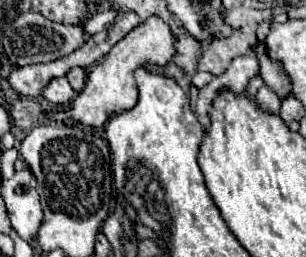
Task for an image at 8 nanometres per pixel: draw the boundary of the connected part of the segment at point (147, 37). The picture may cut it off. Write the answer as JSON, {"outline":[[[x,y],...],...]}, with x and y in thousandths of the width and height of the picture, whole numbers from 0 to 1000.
{"outline":[[[490,62],[477,86],[464,86],[458,101],[444,101],[444,117],[431,117],[425,132],[412,132],[359,202],[353,218],[340,218],[288,288],[288,311],[268,342],[268,358],[229,397],[222,420],[144,420],[144,451],[170,475],[203,475],[216,490],[255,482],[255,490],[301,490],[320,498],[333,490],[366,444],[386,444],[392,428],[425,428],[444,405],[451,381],[451,350],[444,350],[444,319],[431,304],[431,280],[458,257],[477,257],[484,241],[536,257],[542,241],[556,241],[575,210],[569,187],[569,140],[556,125],[556,101],[516,70],[516,62]]]}

